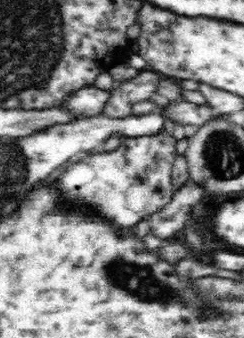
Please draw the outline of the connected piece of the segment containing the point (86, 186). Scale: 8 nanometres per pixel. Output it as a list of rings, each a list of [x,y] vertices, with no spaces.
[[[164,129],[144,136],[122,137],[120,146],[111,152],[94,153],[89,157],[71,164],[59,175],[59,184],[64,194],[91,202],[101,214],[113,218],[122,226],[135,226],[144,216],[149,216],[154,210],[160,210],[176,189],[170,183],[170,172],[175,158],[180,156],[176,151],[177,140]]]

